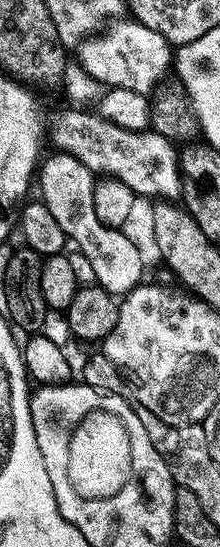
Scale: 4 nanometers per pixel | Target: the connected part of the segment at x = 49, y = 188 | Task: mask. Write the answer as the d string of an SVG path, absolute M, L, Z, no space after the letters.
M53 153L41 160L40 170L36 175L36 183L42 186L41 202L56 217L60 229L64 229L67 240L77 250L88 257L92 269L96 272L94 283L102 287L109 295L125 296L126 292L143 282L142 251L129 239L125 230L109 227L96 217L96 205L92 205L95 176L76 157Z

